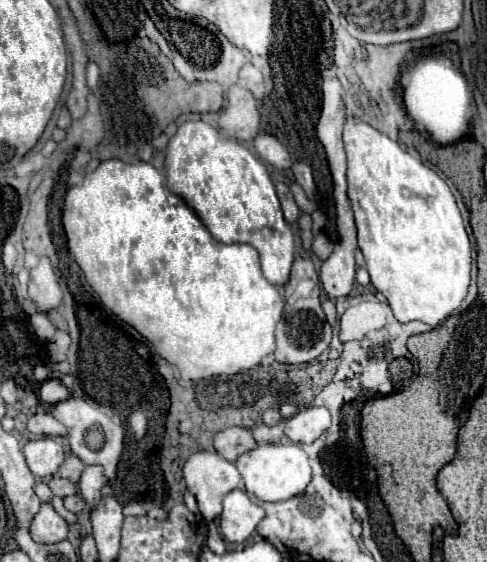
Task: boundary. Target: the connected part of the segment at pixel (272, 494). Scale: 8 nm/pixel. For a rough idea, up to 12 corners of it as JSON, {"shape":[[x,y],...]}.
{"shape":[[257,445],[235,465],[247,493],[291,499],[311,481],[299,445]]}

